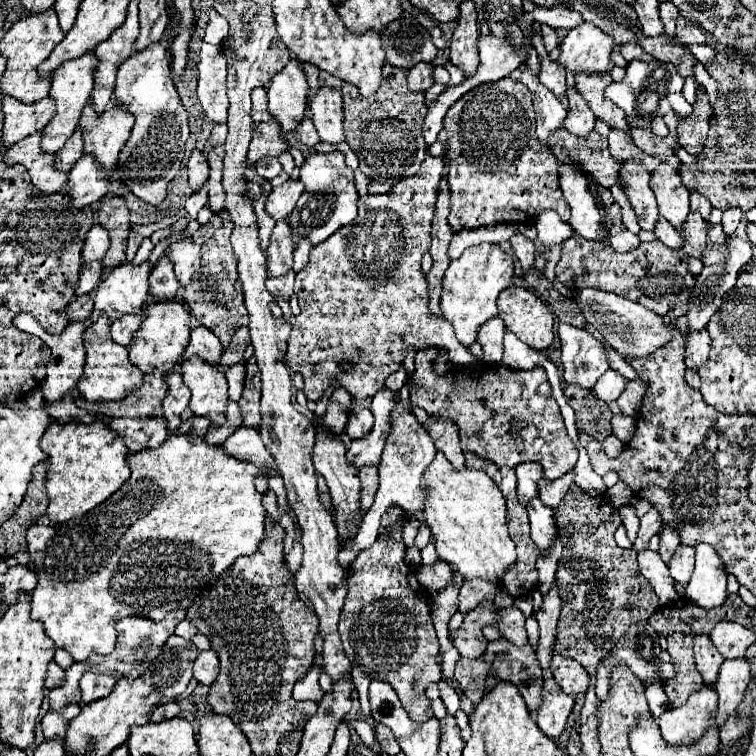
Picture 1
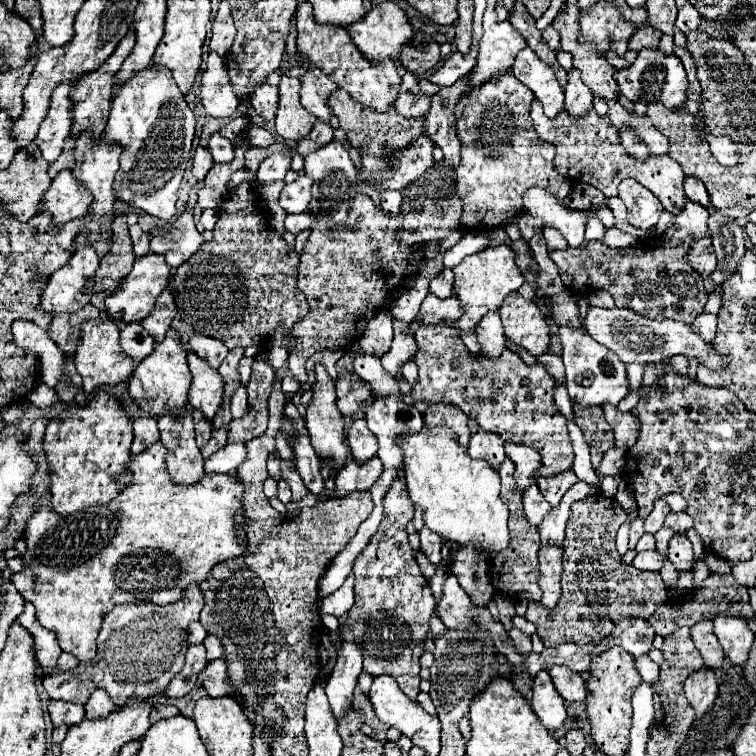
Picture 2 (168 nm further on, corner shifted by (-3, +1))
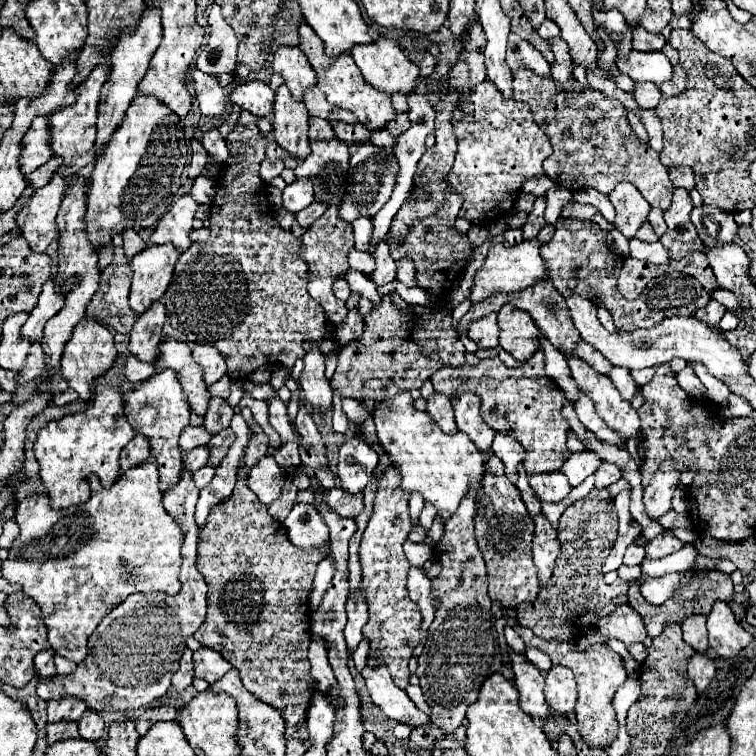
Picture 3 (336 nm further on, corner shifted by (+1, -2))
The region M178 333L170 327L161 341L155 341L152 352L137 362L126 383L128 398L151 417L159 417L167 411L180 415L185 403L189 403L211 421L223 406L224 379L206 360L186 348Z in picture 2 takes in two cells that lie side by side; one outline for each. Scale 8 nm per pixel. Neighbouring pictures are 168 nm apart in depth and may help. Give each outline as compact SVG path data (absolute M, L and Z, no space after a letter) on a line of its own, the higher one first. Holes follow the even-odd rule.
M170 327L161 341L155 341L152 352L137 362L135 370L126 383L128 398L142 410L150 413L151 417L159 417L167 411L180 415L187 403L192 378L187 361L188 348L178 333L178 330Z
M191 349L187 351L187 361L192 378L187 403L200 410L206 419L211 421L223 406L224 379Z

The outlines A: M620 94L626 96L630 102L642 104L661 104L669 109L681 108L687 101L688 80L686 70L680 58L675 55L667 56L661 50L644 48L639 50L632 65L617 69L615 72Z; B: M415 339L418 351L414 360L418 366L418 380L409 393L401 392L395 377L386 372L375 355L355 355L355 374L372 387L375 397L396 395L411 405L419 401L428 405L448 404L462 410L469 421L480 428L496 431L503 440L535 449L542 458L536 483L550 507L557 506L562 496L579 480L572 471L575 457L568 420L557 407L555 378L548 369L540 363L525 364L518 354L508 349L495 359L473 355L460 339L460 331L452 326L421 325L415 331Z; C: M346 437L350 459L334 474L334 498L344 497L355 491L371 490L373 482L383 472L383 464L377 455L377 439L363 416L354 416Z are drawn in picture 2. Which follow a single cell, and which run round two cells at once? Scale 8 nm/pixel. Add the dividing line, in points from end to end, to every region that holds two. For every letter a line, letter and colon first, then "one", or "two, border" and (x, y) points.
A: one
B: two, border (571, 469), (556, 475), (537, 477)
C: two, border (376, 455), (362, 462), (350, 458)

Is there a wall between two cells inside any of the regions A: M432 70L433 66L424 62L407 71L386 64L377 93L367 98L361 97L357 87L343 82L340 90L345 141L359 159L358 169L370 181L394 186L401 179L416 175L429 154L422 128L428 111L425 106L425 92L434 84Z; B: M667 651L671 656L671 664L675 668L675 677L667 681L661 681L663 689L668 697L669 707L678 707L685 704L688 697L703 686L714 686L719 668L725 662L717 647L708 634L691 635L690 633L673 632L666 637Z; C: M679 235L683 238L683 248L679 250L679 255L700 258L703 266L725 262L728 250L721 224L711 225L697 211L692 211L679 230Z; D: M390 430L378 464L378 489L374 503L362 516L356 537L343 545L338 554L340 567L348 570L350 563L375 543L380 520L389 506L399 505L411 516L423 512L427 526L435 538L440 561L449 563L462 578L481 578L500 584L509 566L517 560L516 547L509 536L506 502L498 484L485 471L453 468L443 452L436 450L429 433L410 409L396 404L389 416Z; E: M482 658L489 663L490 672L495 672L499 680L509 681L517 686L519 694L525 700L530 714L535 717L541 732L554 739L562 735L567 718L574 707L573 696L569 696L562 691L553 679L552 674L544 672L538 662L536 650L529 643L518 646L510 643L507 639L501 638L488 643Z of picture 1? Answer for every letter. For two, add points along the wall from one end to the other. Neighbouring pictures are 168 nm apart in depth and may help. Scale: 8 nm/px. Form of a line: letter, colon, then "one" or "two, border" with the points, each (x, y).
A: two, border (407, 71), (406, 86), (410, 90), (420, 91), (424, 94)
B: two, border (694, 636), (692, 644), (694, 663), (704, 685)
C: two, border (711, 225), (707, 230), (707, 243), (699, 255), (700, 257)
D: two, border (437, 450), (421, 478), (421, 487), (425, 493), (423, 511)
E: two, border (545, 673), (541, 685), (541, 701), (535, 711), (535, 716)

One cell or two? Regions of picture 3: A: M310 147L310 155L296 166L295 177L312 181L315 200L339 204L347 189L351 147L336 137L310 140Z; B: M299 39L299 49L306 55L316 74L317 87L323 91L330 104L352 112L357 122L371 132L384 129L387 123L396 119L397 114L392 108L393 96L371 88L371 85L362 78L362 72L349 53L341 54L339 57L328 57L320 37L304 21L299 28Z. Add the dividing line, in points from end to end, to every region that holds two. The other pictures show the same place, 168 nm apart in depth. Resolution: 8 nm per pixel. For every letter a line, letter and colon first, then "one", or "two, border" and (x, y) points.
A: one
B: one

